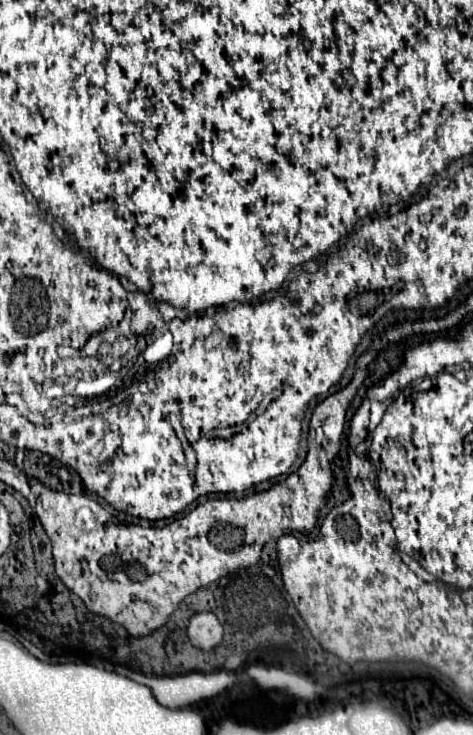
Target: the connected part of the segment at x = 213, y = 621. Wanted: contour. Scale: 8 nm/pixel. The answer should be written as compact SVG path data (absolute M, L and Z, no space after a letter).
M197 612L187 626L187 636L201 650L215 648L223 638L223 626L213 612Z

